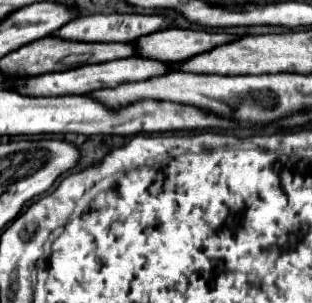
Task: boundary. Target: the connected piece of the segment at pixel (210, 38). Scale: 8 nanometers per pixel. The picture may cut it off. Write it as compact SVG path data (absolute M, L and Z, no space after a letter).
M161 29L147 37L137 37L133 45L139 45L139 57L173 63L185 61L197 53L213 49L215 45L229 43L237 37L213 31L193 31L193 29Z

